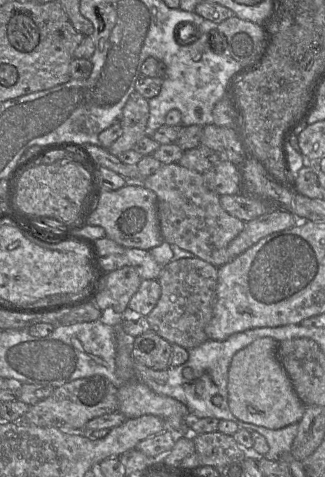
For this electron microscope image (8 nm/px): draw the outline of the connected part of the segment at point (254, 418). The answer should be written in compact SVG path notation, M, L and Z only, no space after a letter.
M263 337L234 354L228 370L227 390L229 409L238 420L268 429L281 429L301 420L305 405L277 359L277 347L277 340Z

